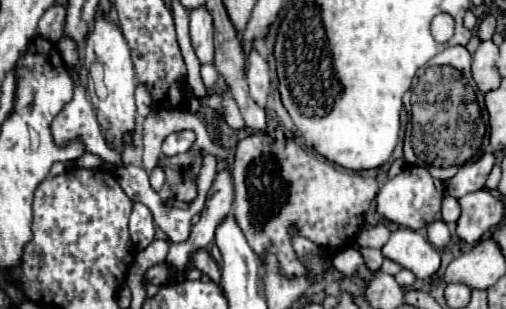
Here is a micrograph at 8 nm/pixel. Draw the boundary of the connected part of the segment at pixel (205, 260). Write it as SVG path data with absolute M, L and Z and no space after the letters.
M196 251L196 255L194 255L194 267L200 269L202 273L206 273L206 275L218 285L220 293L224 293L222 287L220 287L220 277L222 277L222 275L220 275L220 269L218 269L216 261L214 261L206 251Z

